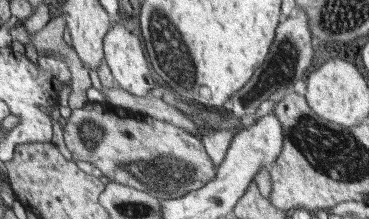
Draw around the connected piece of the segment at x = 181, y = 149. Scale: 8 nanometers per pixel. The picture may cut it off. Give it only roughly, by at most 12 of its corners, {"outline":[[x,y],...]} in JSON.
{"outline":[[108,102],[73,109],[74,161],[174,200],[218,174],[200,137]]}

